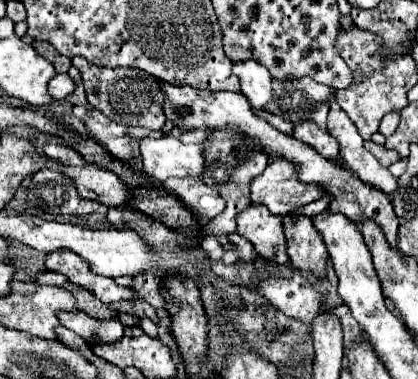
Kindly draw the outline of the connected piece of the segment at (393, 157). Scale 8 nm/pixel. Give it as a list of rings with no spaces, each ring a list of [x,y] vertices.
[[[368,140],[368,142],[364,142],[364,146],[380,160],[380,164],[384,164],[384,166],[390,166],[390,164],[394,164],[400,156],[398,156],[398,152],[394,152],[394,150],[388,150],[386,146],[382,146],[382,144],[374,144],[372,140]]]

